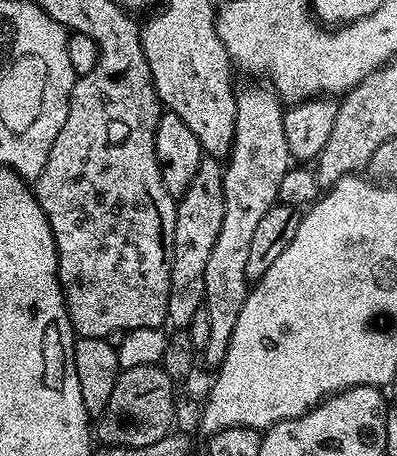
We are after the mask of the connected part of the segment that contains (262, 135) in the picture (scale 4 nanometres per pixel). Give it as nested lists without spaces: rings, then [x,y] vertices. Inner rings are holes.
[[[252,83],[244,90],[236,93],[236,126],[234,127],[234,143],[232,151],[226,158],[224,171],[224,202],[226,211],[222,215],[222,231],[218,231],[218,239],[214,239],[214,251],[210,251],[210,259],[206,262],[206,291],[204,292],[204,308],[210,315],[210,339],[202,350],[202,361],[218,367],[230,347],[230,335],[234,335],[234,323],[238,323],[238,314],[242,312],[242,303],[248,298],[250,282],[246,275],[246,259],[250,256],[250,238],[258,227],[258,222],[270,207],[277,204],[278,187],[282,184],[282,175],[290,167],[288,148],[286,147],[286,131],[284,130],[285,106],[271,88],[260,83]]]

